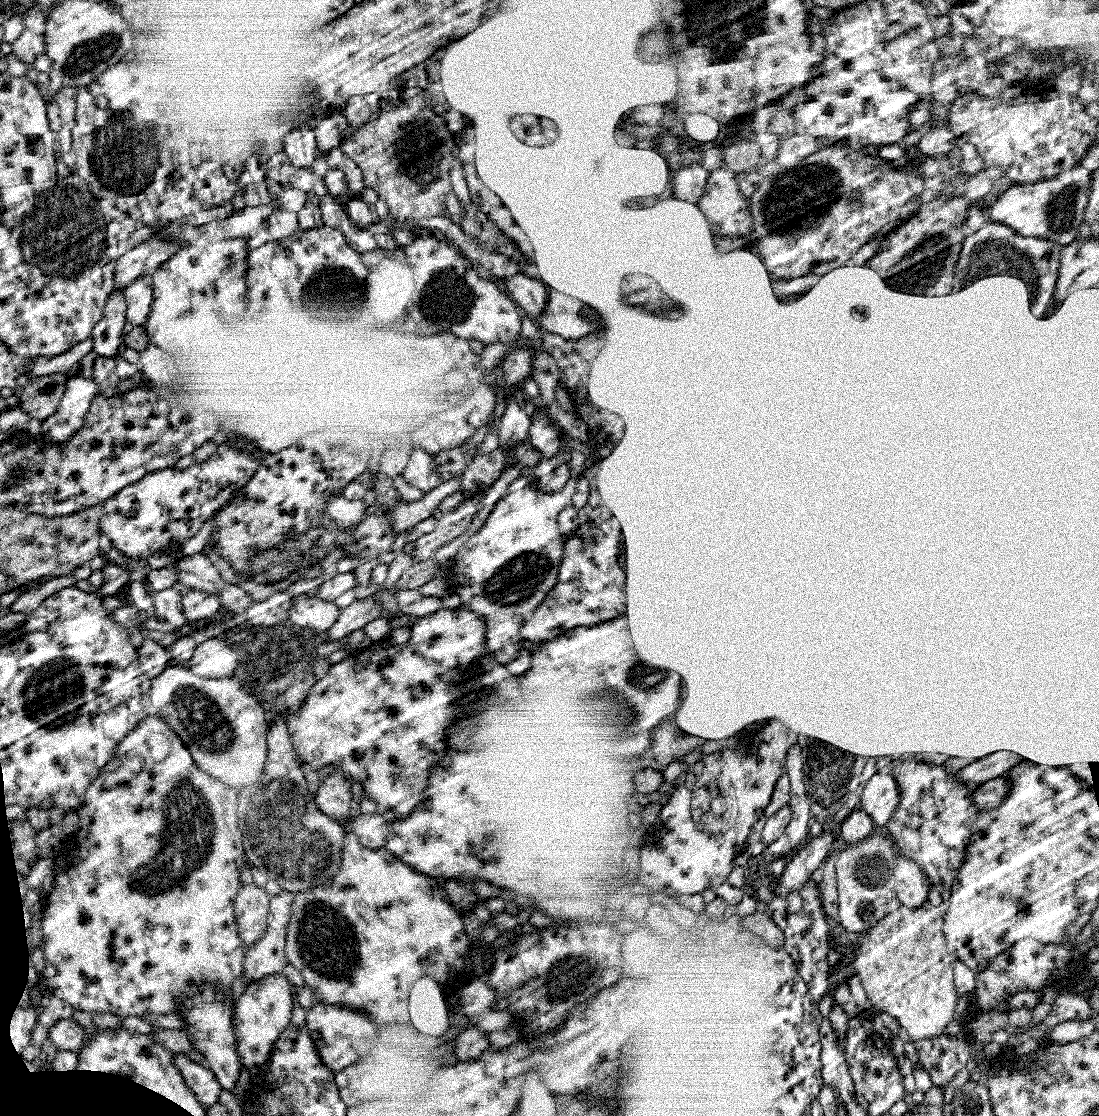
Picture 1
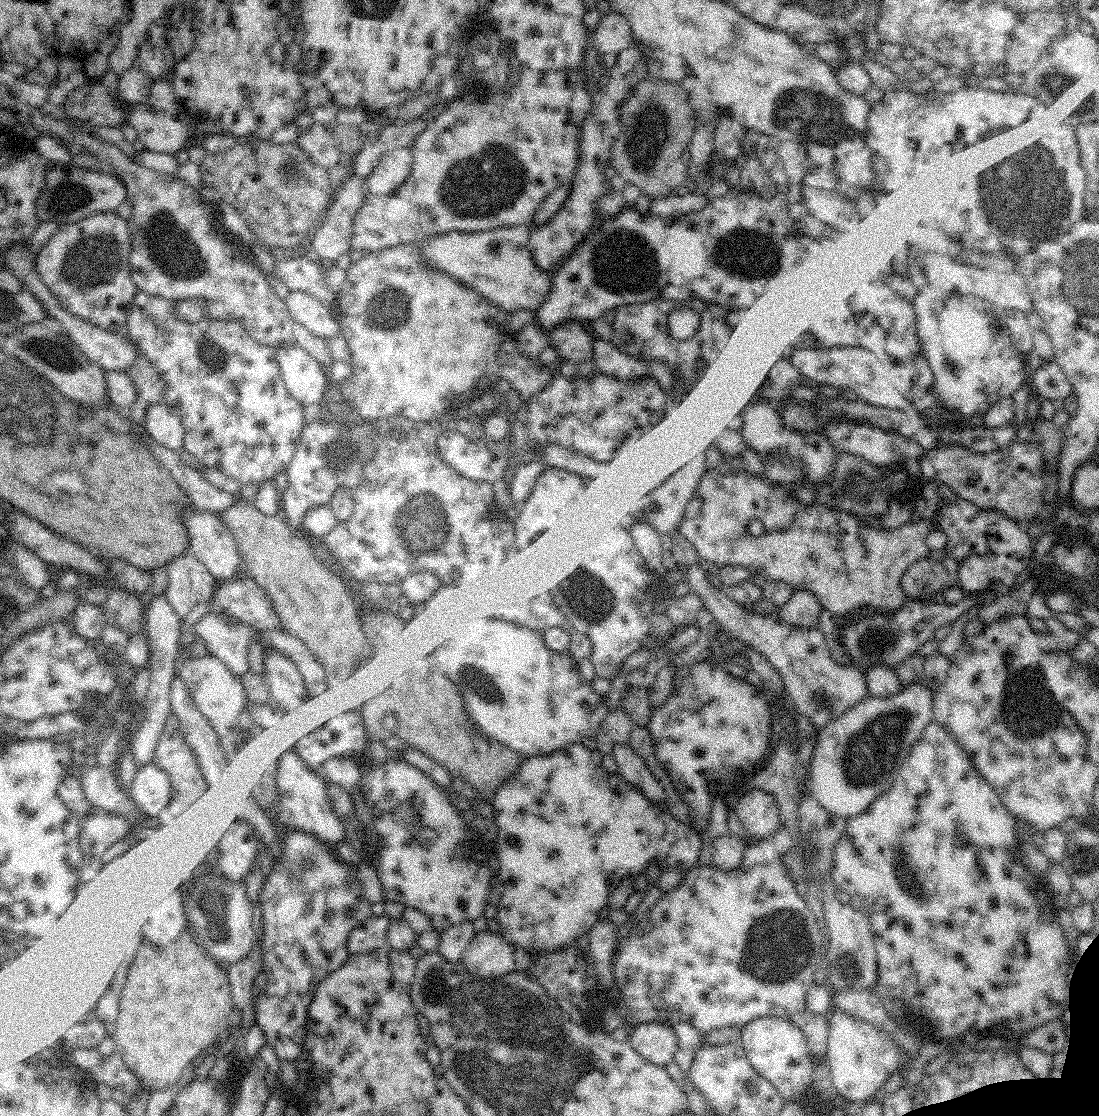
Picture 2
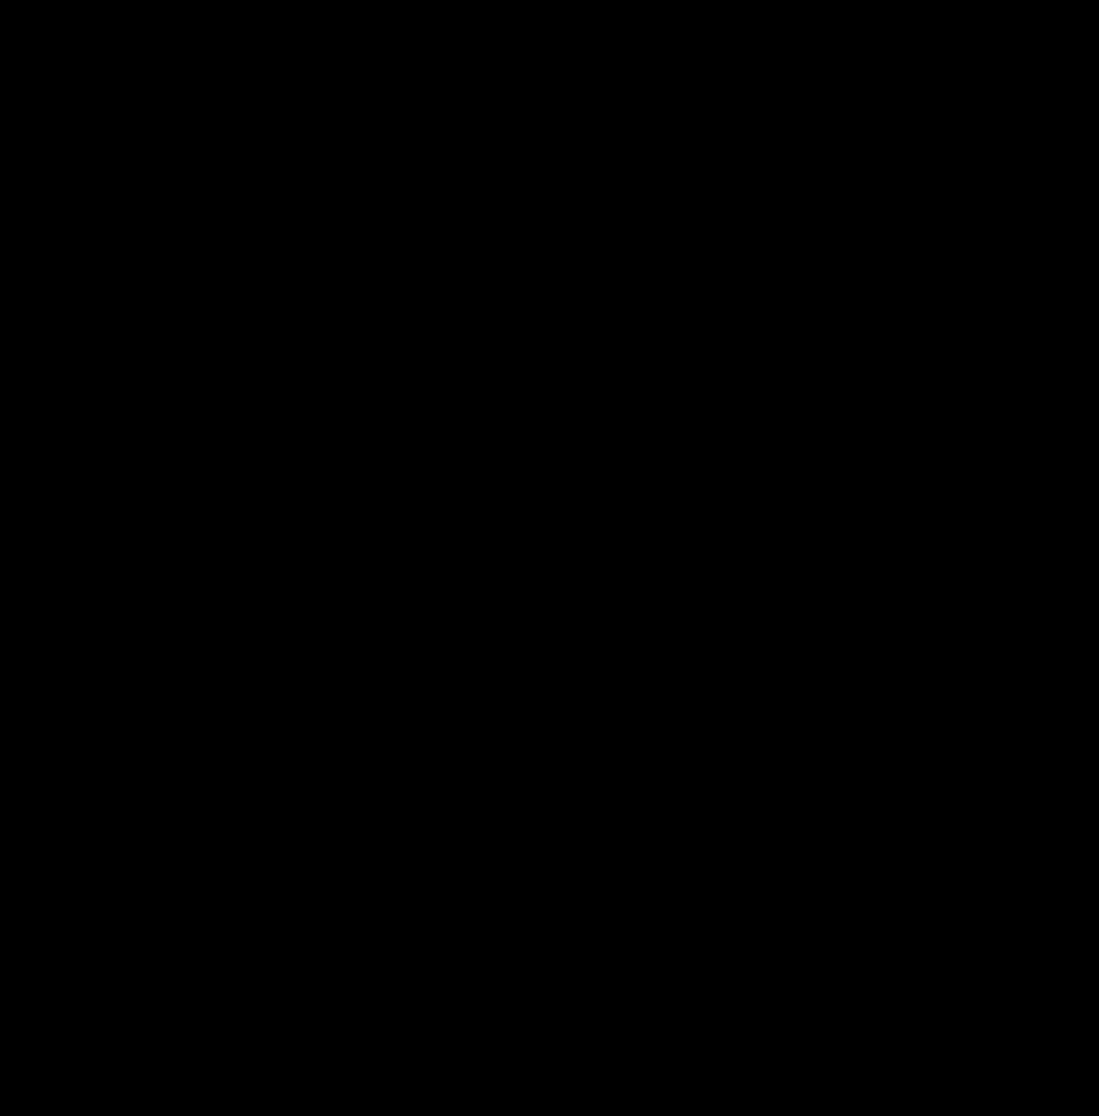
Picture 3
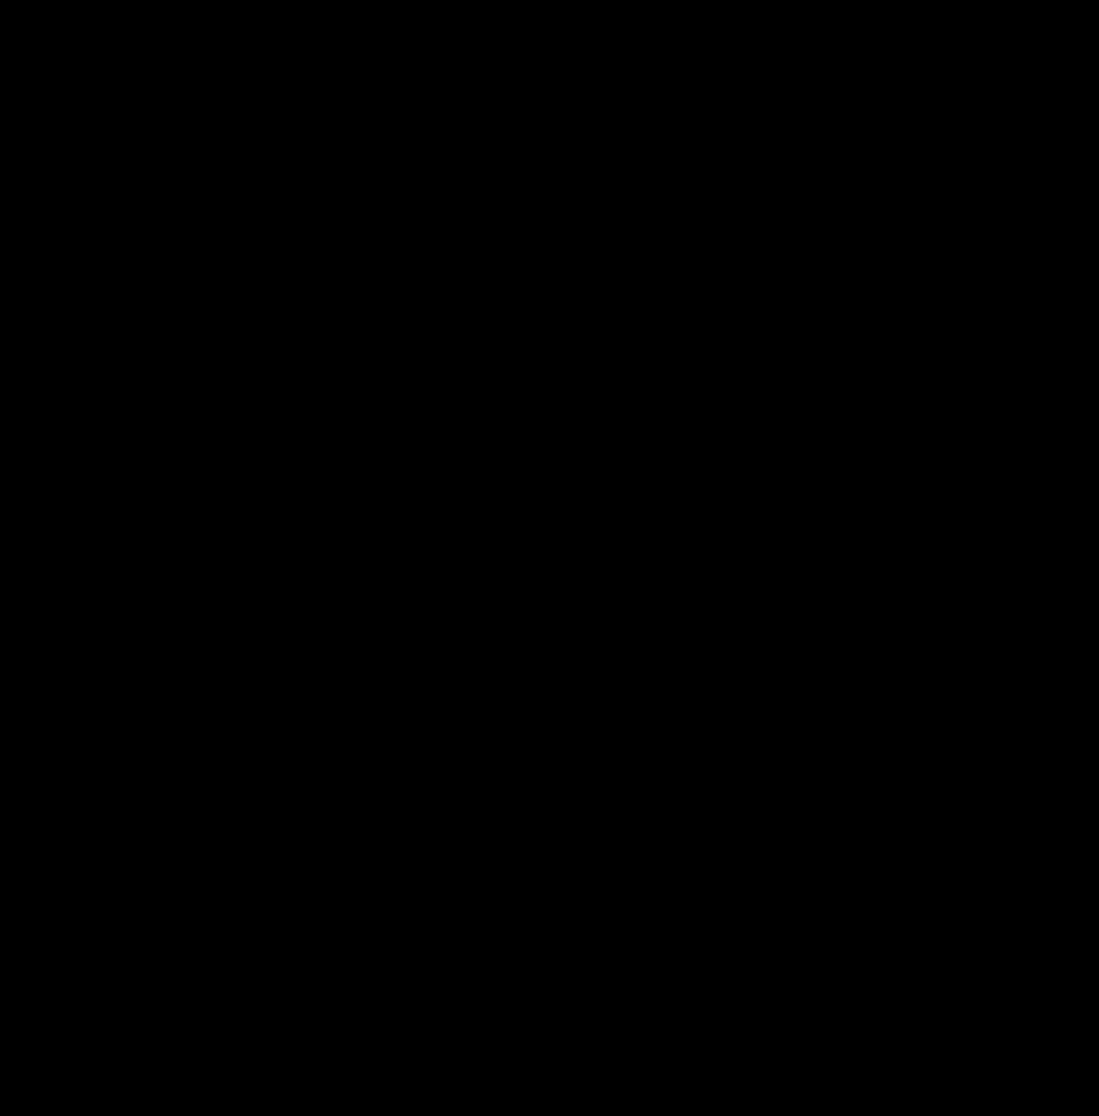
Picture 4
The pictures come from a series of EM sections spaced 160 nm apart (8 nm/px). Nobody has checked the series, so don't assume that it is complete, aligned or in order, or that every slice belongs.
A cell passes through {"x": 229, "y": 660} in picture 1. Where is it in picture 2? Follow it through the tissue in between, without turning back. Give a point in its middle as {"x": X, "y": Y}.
{"x": 878, "y": 680}

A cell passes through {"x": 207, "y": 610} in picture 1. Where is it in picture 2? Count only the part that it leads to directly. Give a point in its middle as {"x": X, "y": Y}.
{"x": 846, "y": 565}

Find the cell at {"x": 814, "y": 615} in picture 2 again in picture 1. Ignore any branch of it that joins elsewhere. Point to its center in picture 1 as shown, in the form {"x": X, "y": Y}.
{"x": 309, "y": 612}

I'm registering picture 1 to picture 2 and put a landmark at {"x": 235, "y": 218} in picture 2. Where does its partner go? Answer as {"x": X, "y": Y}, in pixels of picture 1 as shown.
{"x": 851, "y": 241}

